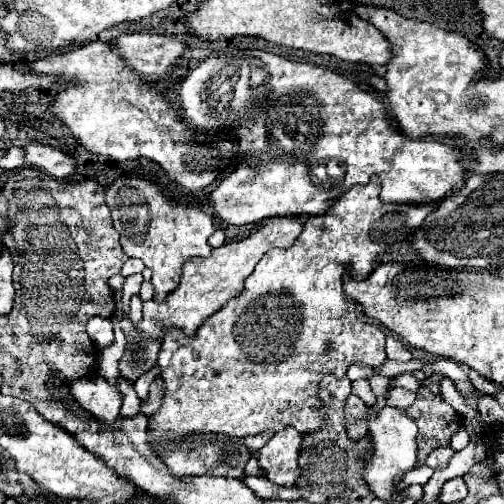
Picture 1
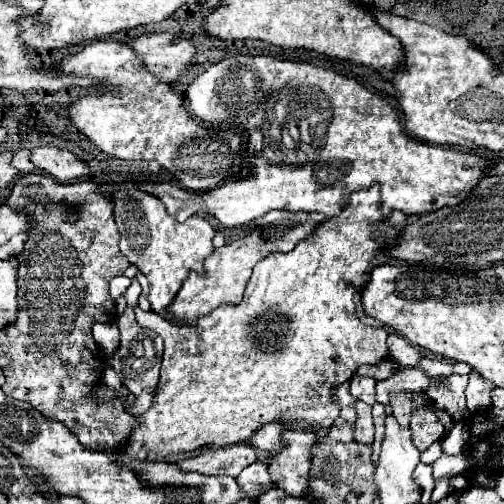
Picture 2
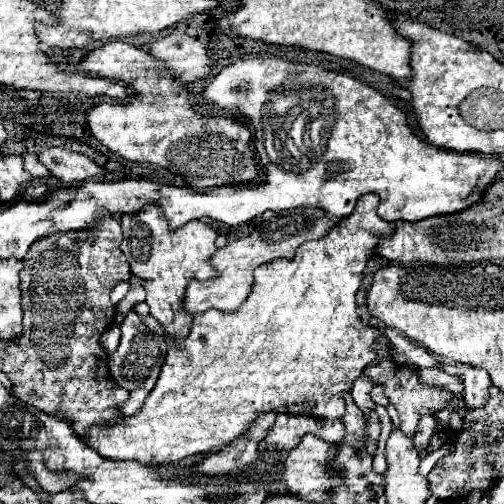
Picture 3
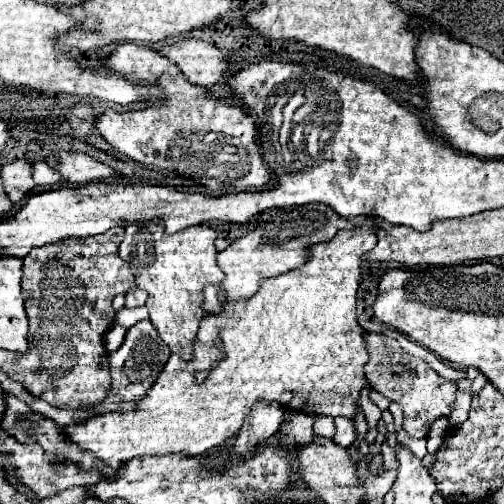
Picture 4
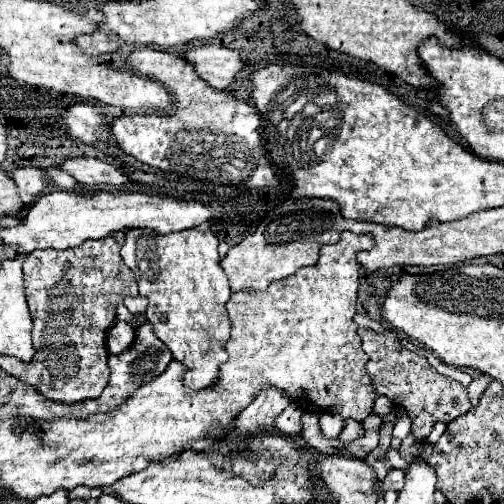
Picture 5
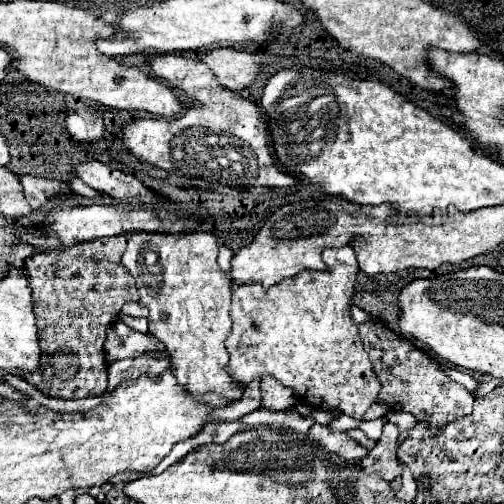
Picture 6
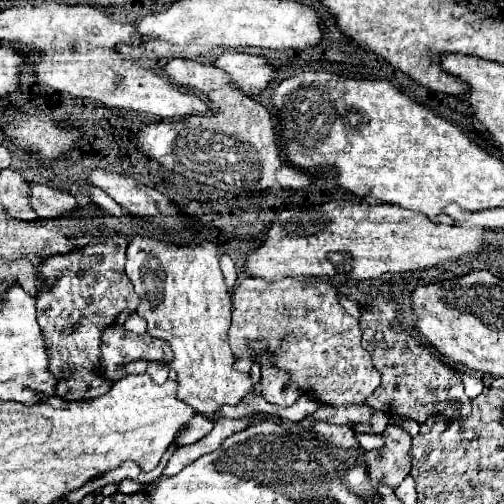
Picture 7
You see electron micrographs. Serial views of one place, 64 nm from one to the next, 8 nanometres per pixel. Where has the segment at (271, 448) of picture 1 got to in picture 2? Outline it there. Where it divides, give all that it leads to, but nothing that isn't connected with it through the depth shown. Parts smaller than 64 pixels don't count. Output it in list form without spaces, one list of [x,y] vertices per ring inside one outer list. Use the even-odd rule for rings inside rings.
[[[288,430],[284,432],[284,438],[288,440],[288,446],[280,454],[276,454],[268,464],[272,482],[290,496],[308,498],[312,494],[308,484],[312,466],[312,446],[318,442],[318,436],[314,432]]]

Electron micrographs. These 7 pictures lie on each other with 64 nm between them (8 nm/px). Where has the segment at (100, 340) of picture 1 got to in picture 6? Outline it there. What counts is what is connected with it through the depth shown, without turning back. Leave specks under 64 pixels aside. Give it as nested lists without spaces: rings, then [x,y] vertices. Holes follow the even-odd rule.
[[[120,320],[108,326],[106,342],[104,342],[104,354],[106,354],[108,364],[122,358],[136,358],[144,352],[156,356],[160,352],[166,352],[166,346],[152,334],[140,334],[140,332],[130,330]]]

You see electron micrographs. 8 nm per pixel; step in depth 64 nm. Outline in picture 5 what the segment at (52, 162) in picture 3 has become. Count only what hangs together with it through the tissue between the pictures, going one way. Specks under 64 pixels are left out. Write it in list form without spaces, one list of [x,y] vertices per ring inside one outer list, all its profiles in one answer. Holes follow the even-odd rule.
[[[72,158],[62,164],[62,170],[74,176],[82,186],[98,186],[106,188],[110,192],[116,190],[128,190],[128,184],[132,182],[122,170],[116,166],[102,162],[98,158]]]

